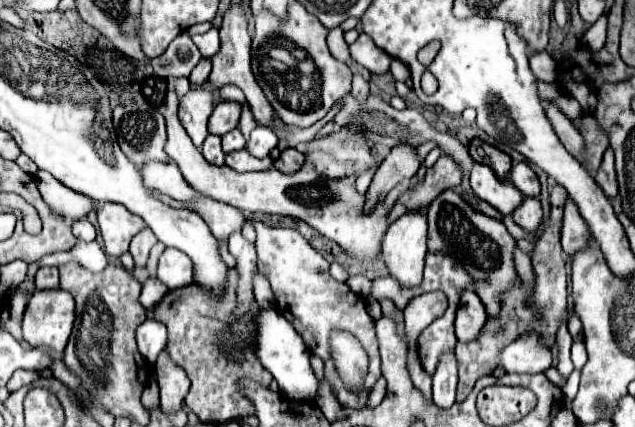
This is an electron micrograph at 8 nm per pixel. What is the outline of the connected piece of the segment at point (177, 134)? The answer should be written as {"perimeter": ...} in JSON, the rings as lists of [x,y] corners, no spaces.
{"perimeter":[[[170,90],[164,98],[164,104],[160,106],[162,116],[166,118],[166,132],[168,140],[164,146],[164,152],[178,164],[184,180],[198,190],[200,194],[230,204],[246,214],[264,212],[264,214],[282,214],[292,216],[298,220],[304,220],[312,228],[316,228],[322,236],[328,240],[334,240],[340,244],[350,256],[358,260],[376,258],[380,254],[380,242],[388,228],[388,210],[384,204],[376,204],[376,208],[370,214],[362,212],[364,196],[360,196],[354,188],[352,180],[324,180],[320,178],[312,166],[302,166],[294,174],[284,174],[276,168],[264,170],[264,172],[236,172],[230,166],[214,166],[208,164],[200,150],[188,140],[188,134],[184,132],[176,112],[178,112],[178,96],[174,90]]]}

